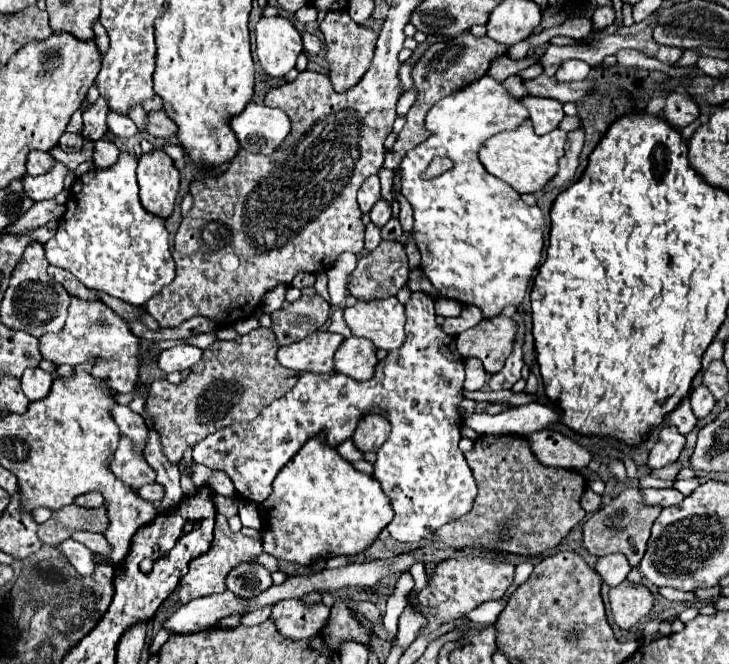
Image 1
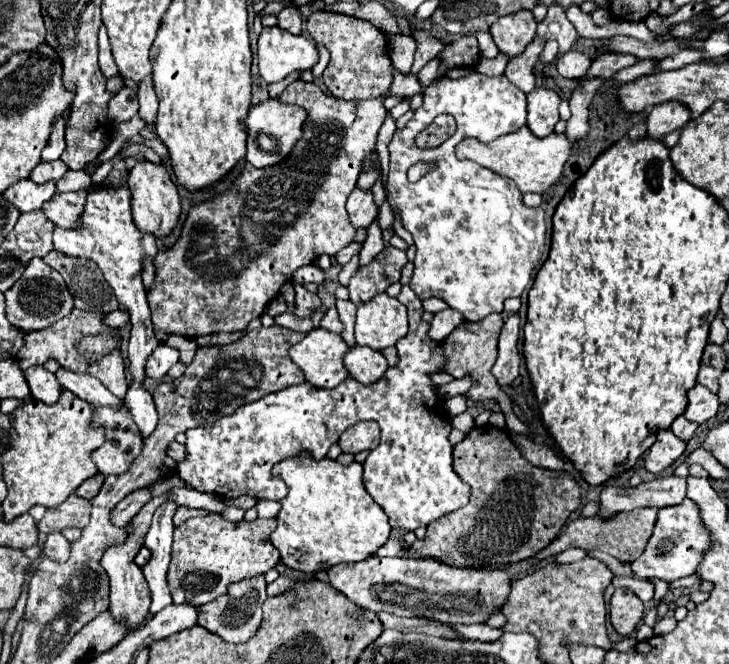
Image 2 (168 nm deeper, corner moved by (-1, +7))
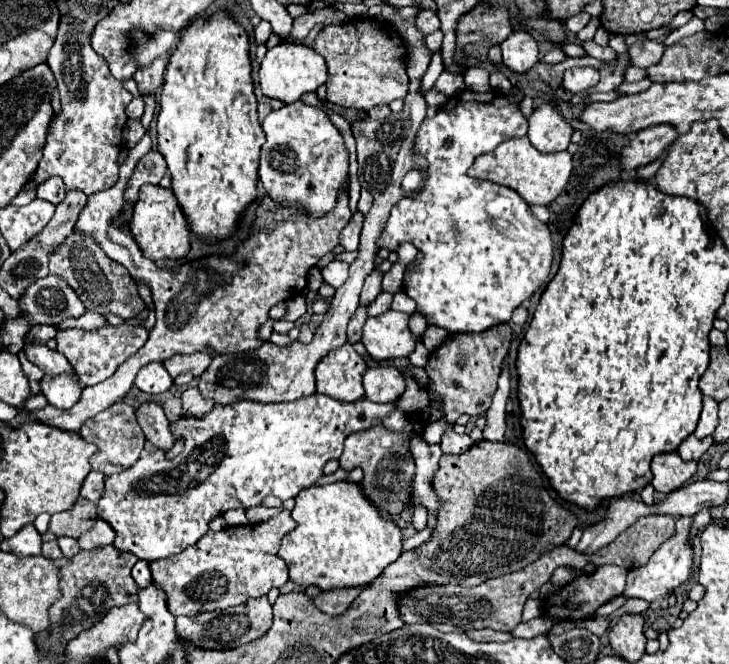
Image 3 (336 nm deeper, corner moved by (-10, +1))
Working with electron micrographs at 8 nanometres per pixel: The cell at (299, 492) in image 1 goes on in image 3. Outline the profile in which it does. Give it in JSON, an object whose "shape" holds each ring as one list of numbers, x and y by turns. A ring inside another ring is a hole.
{"shape":[[340,480,328,486,310,486,302,490,296,496,292,518,298,526,282,538,280,556,288,564,290,580,300,586,316,584,322,590,332,590,368,584,402,554,400,528,364,498,358,482]]}

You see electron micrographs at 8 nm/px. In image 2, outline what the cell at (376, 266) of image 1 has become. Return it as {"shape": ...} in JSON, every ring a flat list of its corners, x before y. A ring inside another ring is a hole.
{"shape":[[393,246,385,248,369,266,359,268,359,272,351,278,349,300,359,306,369,302,373,296,381,294,389,284,399,282,401,268,407,264,407,256,403,250]]}

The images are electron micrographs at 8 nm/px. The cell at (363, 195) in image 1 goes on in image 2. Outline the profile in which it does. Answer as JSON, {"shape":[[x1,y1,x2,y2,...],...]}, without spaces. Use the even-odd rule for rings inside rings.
{"shape":[[355,188,347,200,347,214,349,214,349,222,353,224,355,230,359,228,369,228,369,224,375,220,377,216,377,208,373,202,371,192,367,190,359,190]]}

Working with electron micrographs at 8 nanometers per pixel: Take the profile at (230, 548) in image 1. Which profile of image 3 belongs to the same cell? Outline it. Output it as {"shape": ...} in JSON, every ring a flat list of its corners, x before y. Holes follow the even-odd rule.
{"shape":[[282,510,278,516,272,516,262,524,246,524,246,526,226,526,220,532,206,532,194,546,188,546,180,554,156,560,150,564,152,578,166,590,168,594,168,610,174,616,192,616,210,610,222,610,230,606,238,606,248,598,258,598,270,592,270,588,280,588,288,580,288,566,278,556,280,540,284,534,296,528,296,522,290,518,290,512]]}

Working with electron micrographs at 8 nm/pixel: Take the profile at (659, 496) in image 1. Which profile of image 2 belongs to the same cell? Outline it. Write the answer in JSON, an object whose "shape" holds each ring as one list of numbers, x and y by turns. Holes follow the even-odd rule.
{"shape":[[659,476,651,482,641,482,637,488,605,486,599,496,599,512,603,520,613,518,619,512,631,512,635,508,675,506,687,498,687,478]]}

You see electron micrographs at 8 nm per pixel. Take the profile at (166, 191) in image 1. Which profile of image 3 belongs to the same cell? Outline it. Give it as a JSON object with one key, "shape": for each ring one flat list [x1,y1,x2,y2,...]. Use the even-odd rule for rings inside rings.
{"shape":[[160,184,156,186,142,186,140,188,140,198,134,206,134,216,130,222,130,230,142,250,144,256,152,260,160,258,182,258,190,250,190,226,186,222,184,210,180,210,180,204,176,202,176,196,172,194,170,188,162,188]]}

